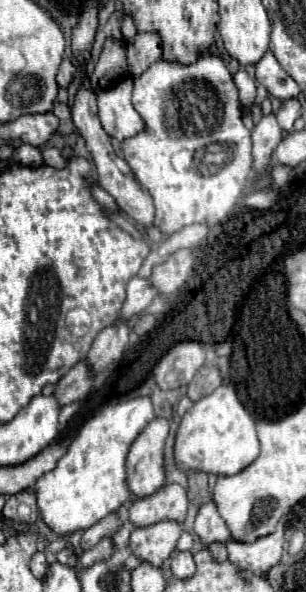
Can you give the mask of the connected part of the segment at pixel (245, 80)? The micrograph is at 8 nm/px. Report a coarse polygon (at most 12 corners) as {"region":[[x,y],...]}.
{"region":[[244,67],[234,75],[240,105],[246,113],[254,105],[256,85]]}

